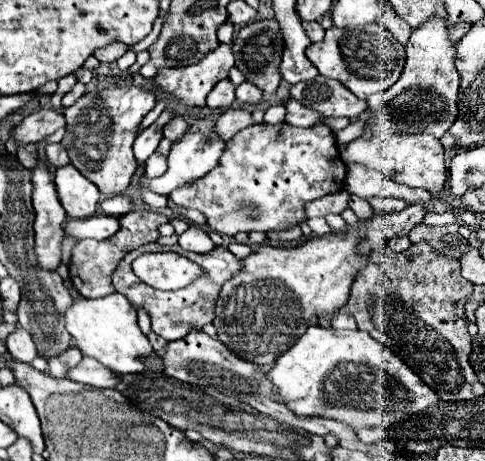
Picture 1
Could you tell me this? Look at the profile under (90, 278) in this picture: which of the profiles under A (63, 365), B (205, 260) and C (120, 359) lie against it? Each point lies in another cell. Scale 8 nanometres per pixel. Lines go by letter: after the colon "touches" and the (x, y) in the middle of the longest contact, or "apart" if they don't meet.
A: apart
B: touches (123, 257)
C: touches (95, 297)

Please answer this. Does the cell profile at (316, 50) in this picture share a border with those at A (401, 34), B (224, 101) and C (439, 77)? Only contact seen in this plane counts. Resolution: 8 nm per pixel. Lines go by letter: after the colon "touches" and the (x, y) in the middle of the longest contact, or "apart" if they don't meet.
A: touches (391, 34)
B: apart
C: touches (396, 80)

